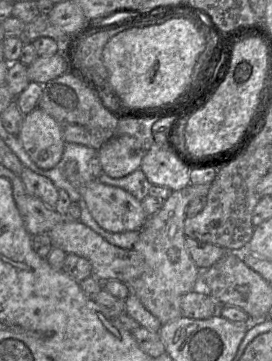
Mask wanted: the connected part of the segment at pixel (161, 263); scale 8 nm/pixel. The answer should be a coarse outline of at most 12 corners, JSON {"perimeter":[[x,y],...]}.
{"perimeter":[[211,184],[173,191],[132,247],[146,270],[131,283],[163,324],[202,285],[186,247],[190,202]]}

